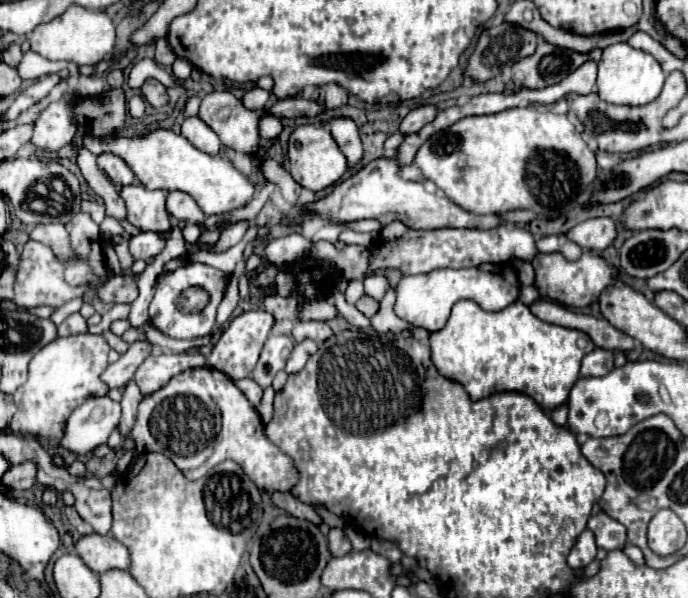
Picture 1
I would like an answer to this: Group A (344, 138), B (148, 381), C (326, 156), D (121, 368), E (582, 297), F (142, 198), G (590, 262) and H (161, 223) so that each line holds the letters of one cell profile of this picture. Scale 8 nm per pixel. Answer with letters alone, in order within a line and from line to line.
A
B
C
D
E G
F H

